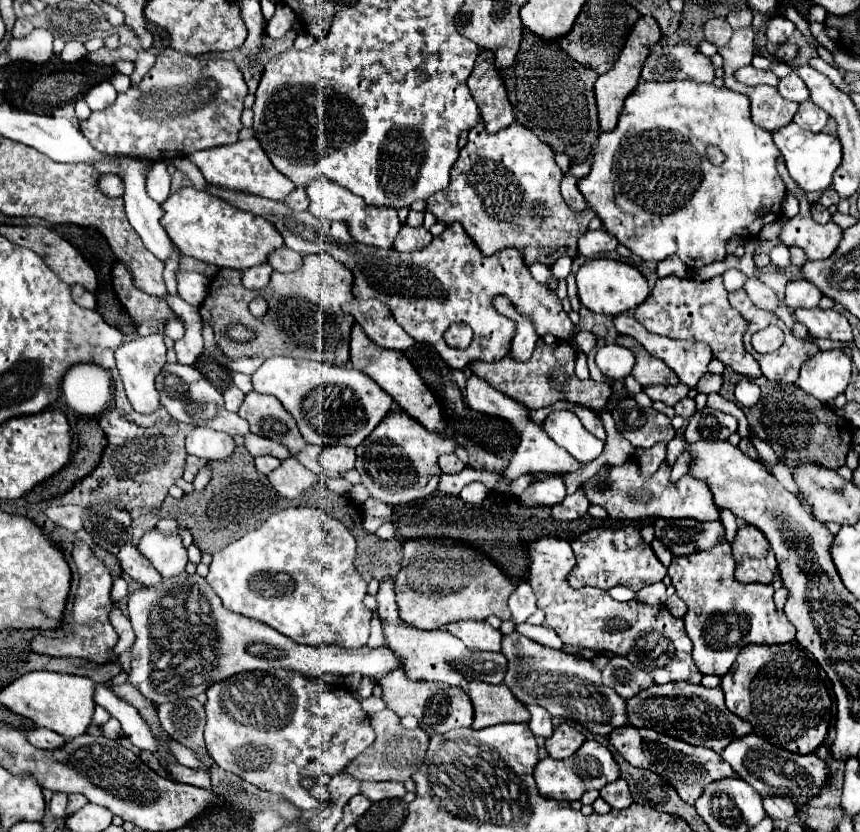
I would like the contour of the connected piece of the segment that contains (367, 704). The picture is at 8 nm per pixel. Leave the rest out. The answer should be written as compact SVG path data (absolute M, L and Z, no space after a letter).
M370 696L370 698L366 698L366 700L362 702L362 708L364 708L368 714L376 714L376 712L384 710L384 708L386 708L386 704L384 704L380 698Z

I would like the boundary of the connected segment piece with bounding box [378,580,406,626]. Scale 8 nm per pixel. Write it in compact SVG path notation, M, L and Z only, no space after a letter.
M390 580L380 582L380 592L378 592L378 614L384 622L388 624L402 624L406 626L406 622L400 620L398 616L398 604L394 600L394 584Z

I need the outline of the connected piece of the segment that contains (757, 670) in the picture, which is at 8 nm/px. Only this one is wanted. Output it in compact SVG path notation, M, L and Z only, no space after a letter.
M750 644L742 648L734 662L734 668L730 668L730 672L722 676L720 682L726 694L728 710L736 716L742 716L742 720L750 720L754 734L770 740L770 744L796 754L812 754L828 738L828 714L832 710L828 686L822 682L822 676L816 674L816 668L810 664L812 660L812 654L808 658L804 652L800 652L798 644Z

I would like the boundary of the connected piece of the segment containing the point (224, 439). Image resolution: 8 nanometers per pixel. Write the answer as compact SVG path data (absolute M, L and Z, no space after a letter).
M194 428L186 438L186 450L192 456L212 460L224 460L234 452L236 444L230 434L212 428Z

